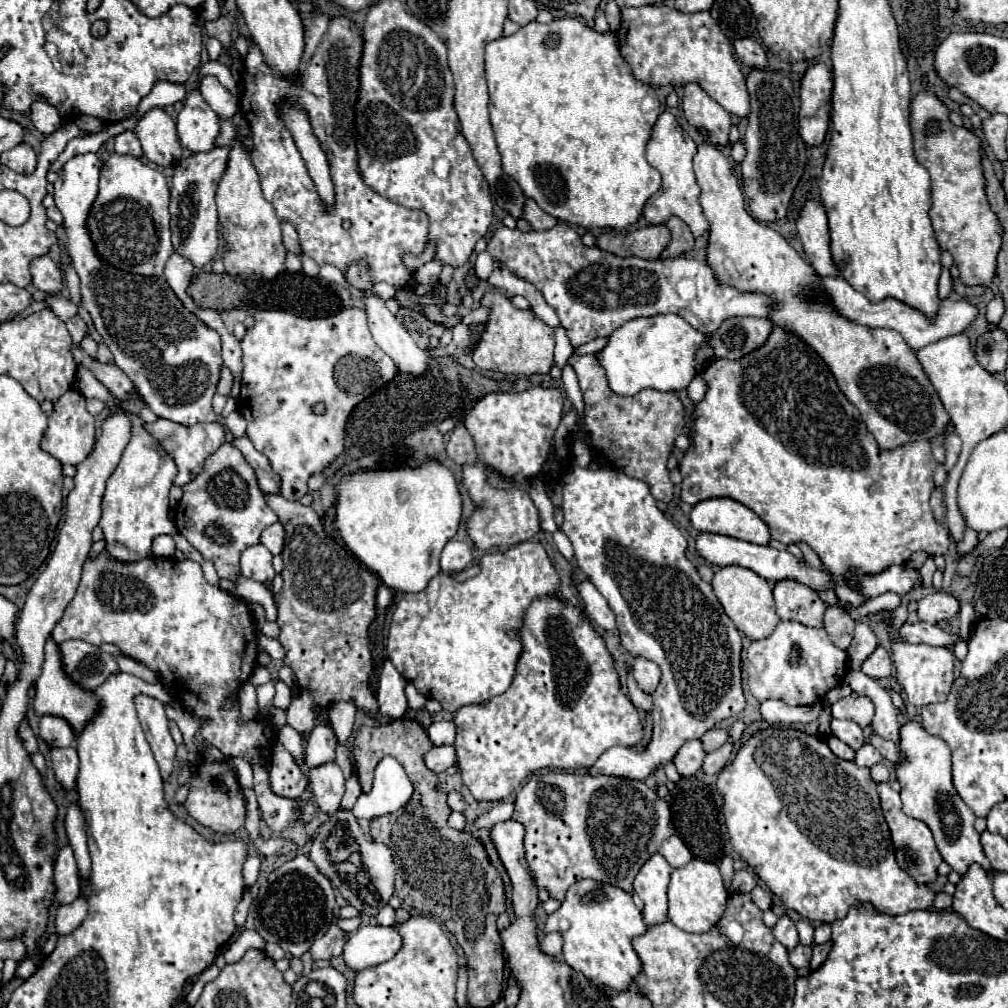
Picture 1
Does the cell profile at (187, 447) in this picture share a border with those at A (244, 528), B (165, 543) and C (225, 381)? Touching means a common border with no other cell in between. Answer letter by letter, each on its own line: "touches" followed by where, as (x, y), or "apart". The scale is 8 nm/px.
A: touches (203, 464)
B: apart
C: apart

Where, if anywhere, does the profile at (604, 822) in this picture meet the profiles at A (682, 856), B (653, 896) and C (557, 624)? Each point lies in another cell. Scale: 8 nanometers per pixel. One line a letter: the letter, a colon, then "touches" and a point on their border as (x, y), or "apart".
A: touches (665, 840)
B: touches (640, 868)
C: touches (564, 769)

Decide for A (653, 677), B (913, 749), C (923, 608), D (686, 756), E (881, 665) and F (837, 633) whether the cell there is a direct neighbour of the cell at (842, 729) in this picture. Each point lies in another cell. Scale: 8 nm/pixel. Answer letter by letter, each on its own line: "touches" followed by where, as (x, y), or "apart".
A: apart
B: apart
C: apart
D: apart
E: apart
F: apart

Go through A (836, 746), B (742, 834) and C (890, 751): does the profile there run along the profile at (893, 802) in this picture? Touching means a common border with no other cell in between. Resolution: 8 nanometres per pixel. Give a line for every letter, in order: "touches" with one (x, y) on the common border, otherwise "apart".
A: apart
B: touches (898, 863)
C: apart

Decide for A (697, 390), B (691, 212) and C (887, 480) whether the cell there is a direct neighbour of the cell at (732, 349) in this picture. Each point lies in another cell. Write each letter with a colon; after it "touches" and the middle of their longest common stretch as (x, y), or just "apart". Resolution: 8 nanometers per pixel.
A: apart
B: apart
C: touches (750, 351)

